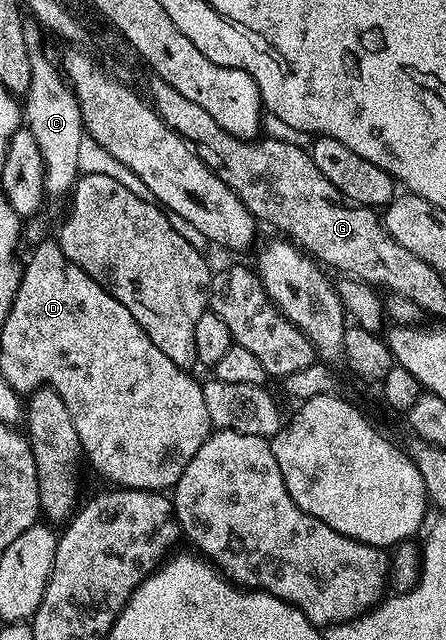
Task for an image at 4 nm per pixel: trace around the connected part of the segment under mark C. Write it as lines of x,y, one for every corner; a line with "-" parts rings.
34,22
24,23
23,34
27,43
29,56
29,90
22,105
21,112
25,117
25,126
37,138
37,150
41,150
43,159
43,186
48,193
66,197
75,187
75,181
80,175
77,164
77,154
85,137
81,110
74,92
71,91
60,69
43,53
39,45
41,29

